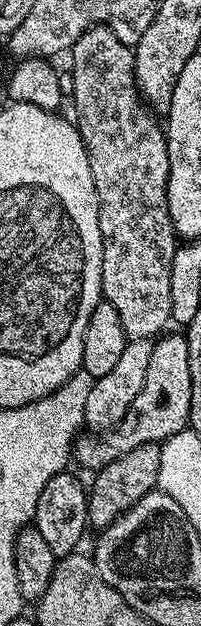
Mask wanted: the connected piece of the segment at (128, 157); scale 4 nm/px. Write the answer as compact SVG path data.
M92 26L87 32L83 32L83 36L79 36L79 40L75 40L71 51L73 57L73 67L71 73L73 75L73 93L71 101L73 101L73 110L77 113L75 117L75 125L77 131L81 134L83 144L87 148L87 156L91 164L91 172L95 180L95 192L99 196L99 232L103 240L103 264L101 265L101 297L104 301L111 304L111 308L115 308L115 312L119 312L119 321L123 324L123 332L126 339L147 338L156 339L158 335L166 329L165 325L171 322L171 260L175 260L175 252L179 245L179 239L175 228L171 224L171 212L167 208L167 180L169 179L169 149L167 148L167 140L165 138L165 130L156 122L154 111L145 105L140 92L137 91L137 81L135 80L135 56L133 55L133 47L123 44L123 40L119 40L119 36L115 36L115 32L111 32L106 26Z

